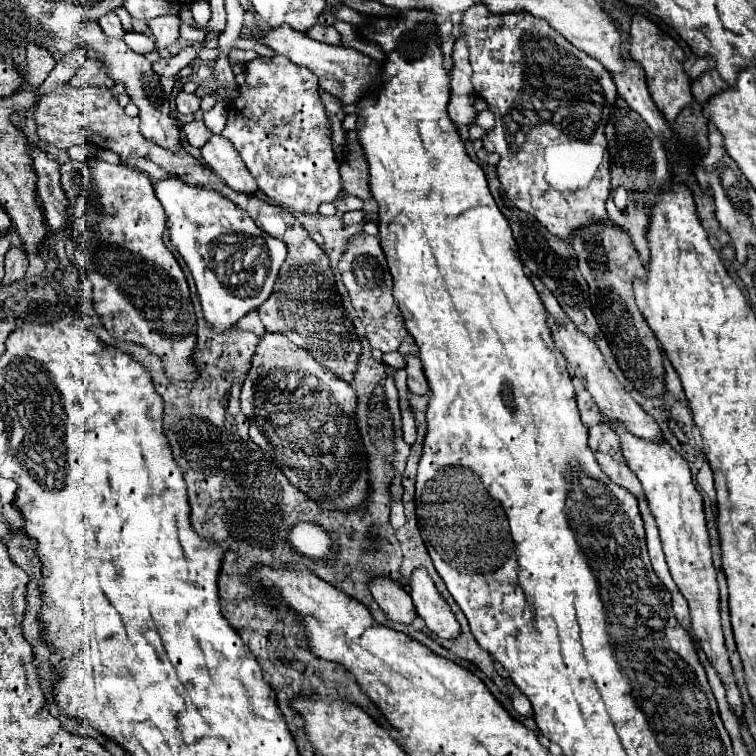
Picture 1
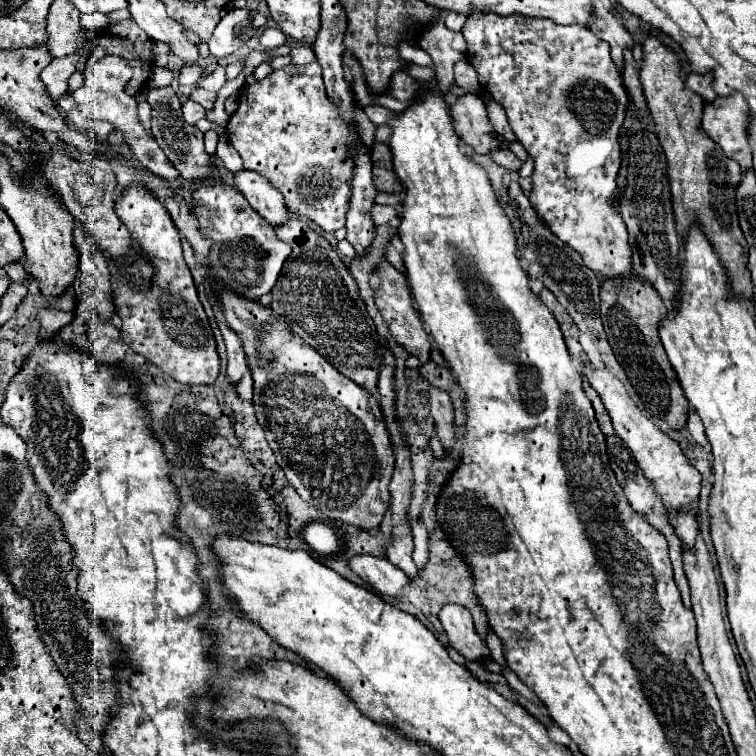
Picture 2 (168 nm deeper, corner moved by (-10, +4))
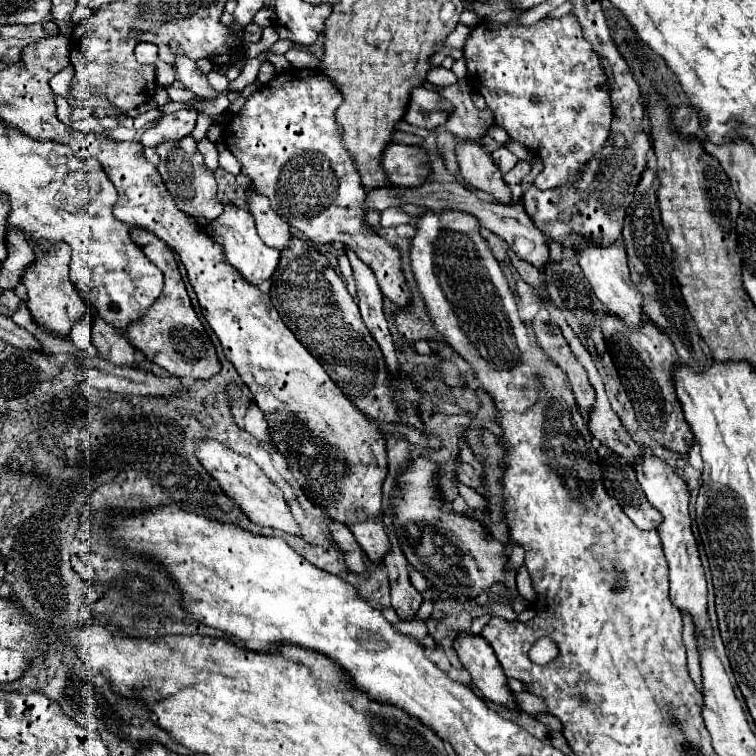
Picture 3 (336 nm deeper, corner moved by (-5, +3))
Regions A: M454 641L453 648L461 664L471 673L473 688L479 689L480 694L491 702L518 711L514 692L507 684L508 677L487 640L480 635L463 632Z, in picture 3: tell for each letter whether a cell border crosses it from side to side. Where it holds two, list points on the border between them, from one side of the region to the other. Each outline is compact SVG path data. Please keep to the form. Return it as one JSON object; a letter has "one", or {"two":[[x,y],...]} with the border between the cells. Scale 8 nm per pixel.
{"A":"one"}

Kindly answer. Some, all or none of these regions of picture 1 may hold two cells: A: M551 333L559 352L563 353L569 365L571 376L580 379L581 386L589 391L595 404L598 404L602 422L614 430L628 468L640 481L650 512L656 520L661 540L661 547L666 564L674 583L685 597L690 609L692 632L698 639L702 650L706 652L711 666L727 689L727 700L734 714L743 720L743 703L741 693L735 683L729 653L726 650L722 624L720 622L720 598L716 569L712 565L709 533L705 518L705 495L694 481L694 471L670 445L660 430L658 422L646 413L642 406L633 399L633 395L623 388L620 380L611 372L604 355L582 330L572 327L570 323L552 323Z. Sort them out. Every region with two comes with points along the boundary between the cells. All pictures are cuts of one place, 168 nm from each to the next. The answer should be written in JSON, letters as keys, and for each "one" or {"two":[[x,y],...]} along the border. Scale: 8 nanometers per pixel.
{"A":{"two":[[603,416],[621,421],[635,435],[652,440],[662,438]]}}

